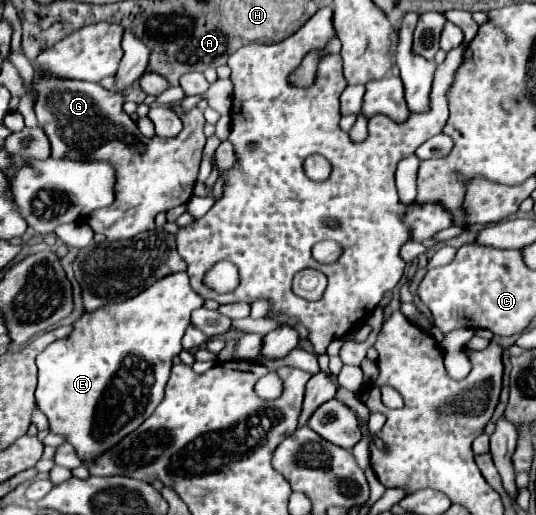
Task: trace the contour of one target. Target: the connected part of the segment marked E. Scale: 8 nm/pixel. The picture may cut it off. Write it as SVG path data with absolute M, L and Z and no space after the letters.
M173 273L155 281L145 293L139 293L133 299L85 313L73 323L69 337L55 341L37 357L39 385L35 397L39 409L49 419L49 429L65 435L81 459L93 459L105 453L125 435L135 431L163 401L171 361L181 353L181 339L191 323L191 313L203 307L203 301L205 299L189 285L187 273Z

